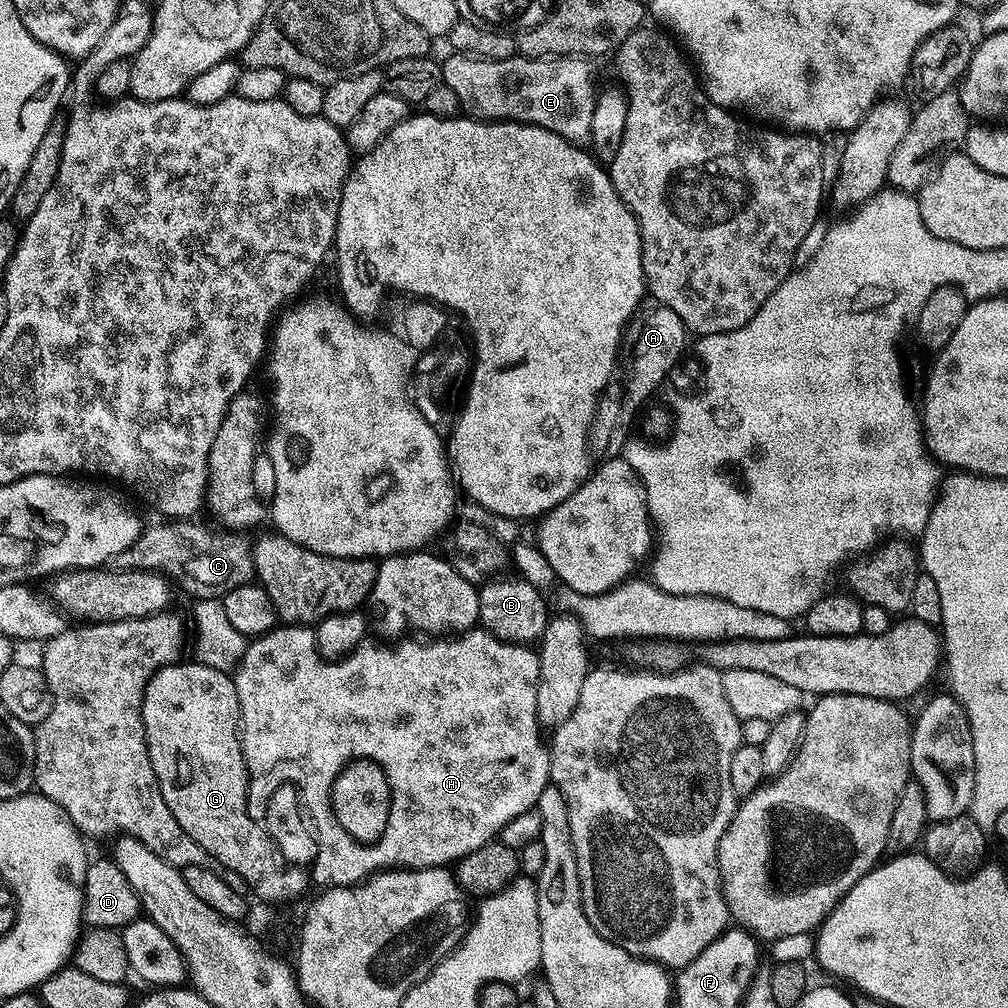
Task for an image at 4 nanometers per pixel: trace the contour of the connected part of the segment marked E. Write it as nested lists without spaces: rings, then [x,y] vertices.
[[[448,54],[442,60],[442,84],[454,90],[469,117],[489,122],[533,124],[550,130],[572,144],[587,145],[598,83],[587,59],[554,56],[535,60],[514,55],[505,60],[477,60],[474,56]]]

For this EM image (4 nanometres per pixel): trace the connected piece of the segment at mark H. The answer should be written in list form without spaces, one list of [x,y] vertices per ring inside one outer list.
[[[277,626],[266,635],[255,637],[234,669],[240,703],[240,722],[248,720],[248,736],[256,736],[256,744],[272,744],[272,732],[280,728],[276,720],[280,720],[280,712],[284,712],[288,704],[316,704],[316,708],[320,708],[324,716],[348,716],[348,720],[364,720],[364,724],[372,724],[372,744],[368,744],[364,752],[372,752],[372,762],[382,766],[388,776],[392,776],[392,788],[396,788],[396,804],[392,804],[392,824],[388,824],[388,836],[384,836],[384,844],[376,844],[376,848],[356,848],[356,844],[352,844],[352,840],[348,840],[348,836],[344,836],[344,832],[340,832],[336,824],[328,824],[328,828],[324,828],[324,848],[317,848],[316,859],[310,865],[311,879],[321,880],[325,889],[355,886],[373,874],[380,874],[385,870],[442,868],[455,865],[456,861],[466,854],[493,843],[499,837],[502,826],[506,826],[506,822],[514,822],[518,814],[533,811],[540,800],[542,790],[550,784],[552,753],[546,743],[546,736],[540,733],[542,725],[536,713],[540,685],[540,654],[535,647],[512,644],[483,630],[469,630],[459,638],[428,638],[425,639],[428,640],[425,644],[419,644],[416,640],[403,640],[396,642],[401,644],[365,642],[340,660],[326,660],[320,655],[316,645],[316,634],[311,627]]]

